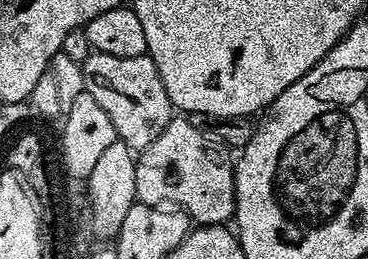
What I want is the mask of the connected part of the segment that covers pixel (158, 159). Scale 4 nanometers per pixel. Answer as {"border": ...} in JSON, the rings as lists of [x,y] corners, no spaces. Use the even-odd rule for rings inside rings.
{"border":[[[173,119],[150,146],[137,153],[135,191],[137,201],[154,207],[176,207],[189,214],[197,225],[225,225],[234,220],[235,175],[234,162],[224,148],[210,134],[192,125],[189,119]]]}

